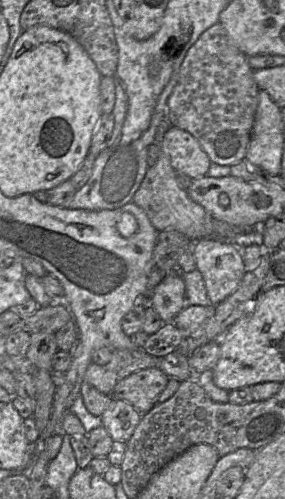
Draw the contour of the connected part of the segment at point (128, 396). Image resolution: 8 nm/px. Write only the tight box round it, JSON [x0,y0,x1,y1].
[111,367,169,415]

